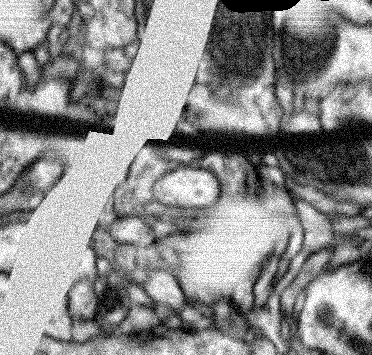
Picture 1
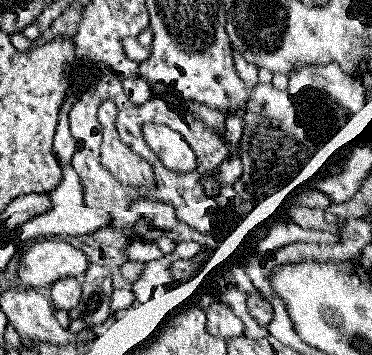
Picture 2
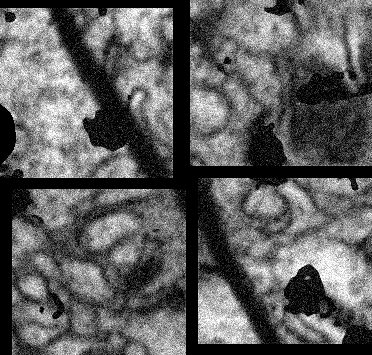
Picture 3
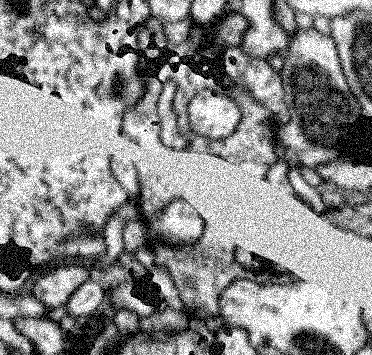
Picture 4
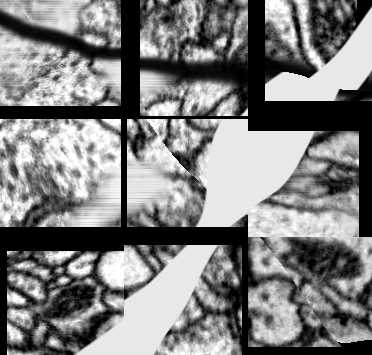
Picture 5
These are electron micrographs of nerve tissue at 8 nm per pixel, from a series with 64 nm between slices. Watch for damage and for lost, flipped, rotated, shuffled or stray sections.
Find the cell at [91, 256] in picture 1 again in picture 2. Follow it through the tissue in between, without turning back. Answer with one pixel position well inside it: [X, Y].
[46, 262]

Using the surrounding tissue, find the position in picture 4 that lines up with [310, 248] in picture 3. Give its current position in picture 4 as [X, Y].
[305, 296]

